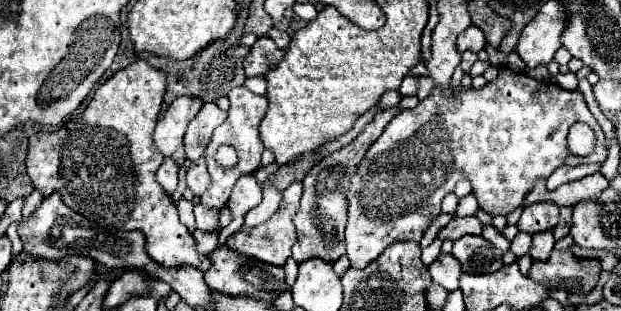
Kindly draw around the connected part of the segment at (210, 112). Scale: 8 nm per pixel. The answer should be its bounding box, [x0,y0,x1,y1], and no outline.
[185,104,227,160]

